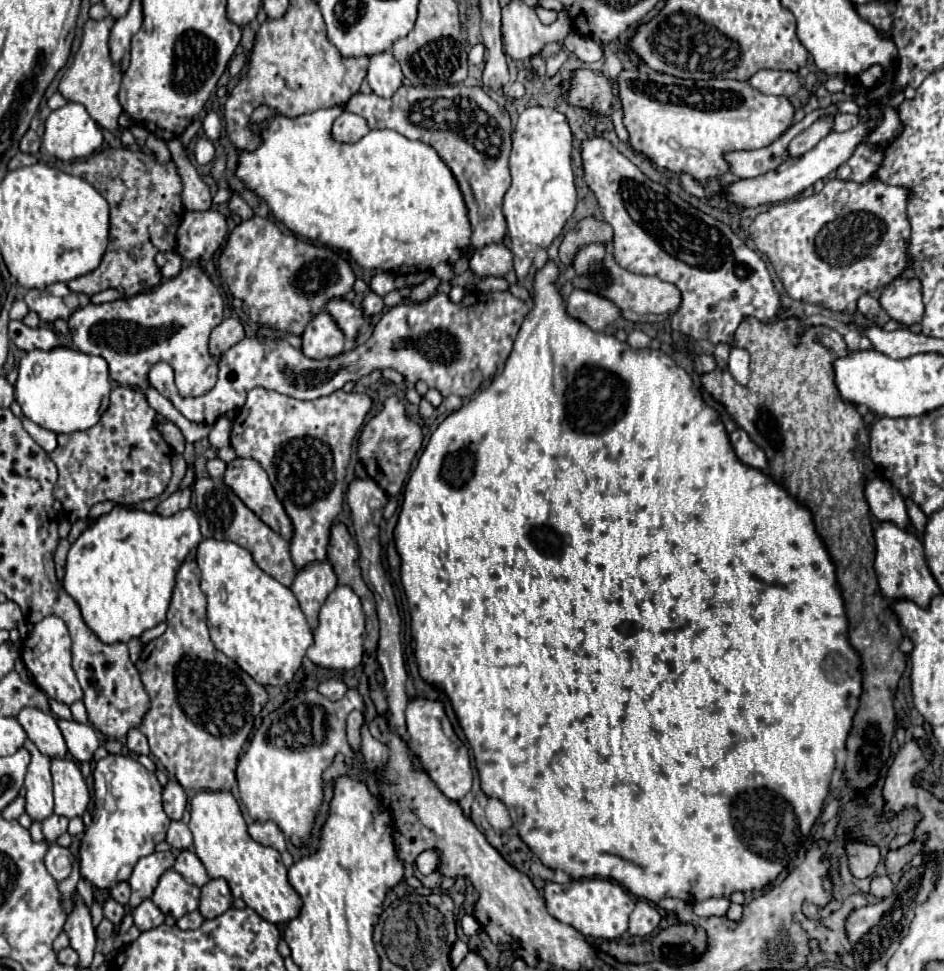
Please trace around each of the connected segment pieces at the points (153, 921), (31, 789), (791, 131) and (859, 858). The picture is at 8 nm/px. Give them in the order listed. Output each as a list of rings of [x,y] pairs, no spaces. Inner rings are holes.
[[[143,899],[133,911],[133,921],[135,921],[135,927],[139,931],[149,931],[153,927],[159,927],[163,921],[165,921],[165,915],[161,913],[161,909],[151,901],[151,899]]]
[[[27,739],[23,747],[31,753],[27,767],[25,789],[27,789],[27,813],[31,819],[45,819],[53,813],[53,783],[51,783],[51,757],[39,753],[39,749]]]
[[[831,103],[829,107],[819,107],[819,109],[811,111],[809,115],[805,115],[799,123],[791,125],[777,141],[773,141],[767,147],[751,149],[751,151],[729,151],[729,153],[725,153],[725,161],[729,163],[729,171],[735,177],[745,179],[745,177],[763,175],[763,173],[779,167],[779,163],[783,163],[787,159],[787,143],[795,135],[799,135],[801,131],[805,131],[819,117],[823,117],[823,115],[835,115],[835,113],[837,113],[835,103]]]
[[[849,843],[847,845],[847,859],[849,859],[849,869],[857,879],[863,877],[871,877],[881,855],[879,849],[873,845],[865,845],[865,843]]]

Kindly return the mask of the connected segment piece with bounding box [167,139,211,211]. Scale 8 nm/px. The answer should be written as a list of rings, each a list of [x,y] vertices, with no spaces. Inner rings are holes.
[[[171,139],[167,145],[169,145],[171,157],[173,157],[175,165],[177,165],[177,171],[181,175],[181,181],[183,181],[183,193],[181,193],[181,197],[183,197],[185,211],[207,211],[207,209],[211,209],[209,187],[197,175],[195,167],[187,159],[185,149],[179,143],[179,139]]]

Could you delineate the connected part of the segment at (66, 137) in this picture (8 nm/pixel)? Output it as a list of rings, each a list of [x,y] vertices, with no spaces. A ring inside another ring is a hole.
[[[69,101],[67,105],[51,111],[45,121],[43,147],[49,155],[61,161],[89,157],[103,143],[99,125],[89,117],[81,103]]]

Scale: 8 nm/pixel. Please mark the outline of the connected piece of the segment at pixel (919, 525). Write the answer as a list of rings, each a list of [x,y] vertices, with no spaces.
[[[907,499],[905,503],[907,503],[907,513],[909,513],[909,517],[911,517],[913,527],[915,527],[919,533],[923,533],[923,531],[925,531],[925,523],[927,523],[925,513],[923,513],[923,511],[919,509],[919,505],[915,505],[911,499]]]

